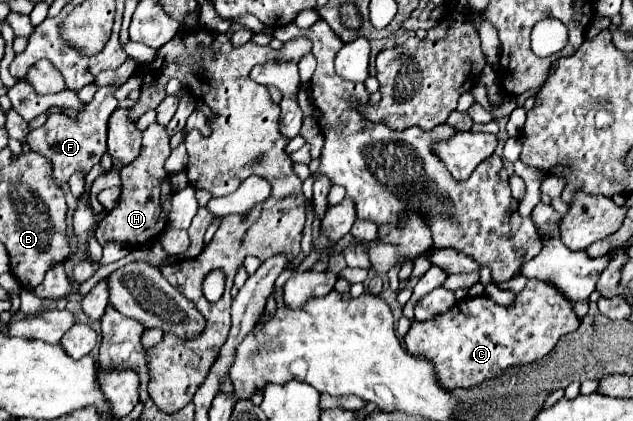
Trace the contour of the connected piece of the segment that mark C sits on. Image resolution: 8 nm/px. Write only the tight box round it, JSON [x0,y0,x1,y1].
[404,279,580,389]

